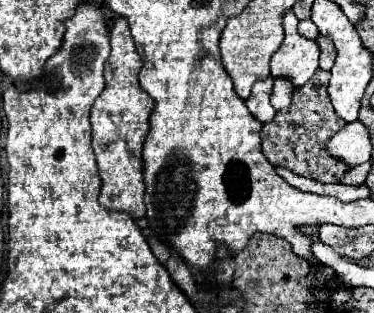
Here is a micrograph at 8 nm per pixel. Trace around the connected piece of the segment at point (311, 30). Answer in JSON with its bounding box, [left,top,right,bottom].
[298,19,320,39]

